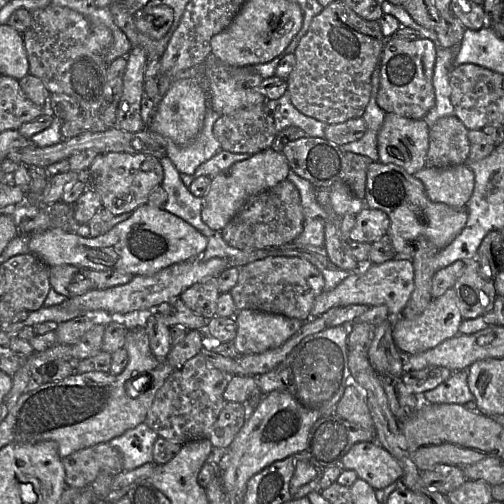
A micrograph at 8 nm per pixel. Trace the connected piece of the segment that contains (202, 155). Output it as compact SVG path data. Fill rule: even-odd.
M208 95L208 108L203 128L190 145L178 146L172 140L154 132L151 132L151 136L166 148L166 157L173 162L180 174L194 175L201 164L222 151L213 131L214 124L219 117L220 114L212 109Z

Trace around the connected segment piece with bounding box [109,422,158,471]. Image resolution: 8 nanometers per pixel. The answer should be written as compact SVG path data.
M143 422L111 439L109 444L122 455L123 470L131 471L153 461L153 445L157 438L158 434Z

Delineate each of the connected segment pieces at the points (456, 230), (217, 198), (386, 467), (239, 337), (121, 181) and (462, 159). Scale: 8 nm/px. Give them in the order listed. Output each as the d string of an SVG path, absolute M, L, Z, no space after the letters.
M372 162L367 170L365 206L385 212L390 219L387 235L398 258L412 260L415 240L423 236L439 249L448 246L463 230L468 220L467 207L453 208L431 201L423 183L395 164Z
M272 148L253 154L248 159L235 162L229 169L212 179L203 197L202 221L212 230L221 231L251 197L287 179L290 170L285 155Z
M358 442L342 458L342 469L353 470L375 490L399 481L403 469L398 460L377 442Z
M252 309L238 311L236 322L237 333L233 342L241 355L277 348L304 324L297 318Z
M108 153L98 155L80 180L84 180L88 184L88 188L93 189L99 195L104 209L114 215L121 215L132 213L138 207L145 205L148 202L150 192L162 184L163 178L163 167L160 161L152 155Z
M456 115L438 119L429 128L426 167L447 167L467 163L470 154L468 131Z

